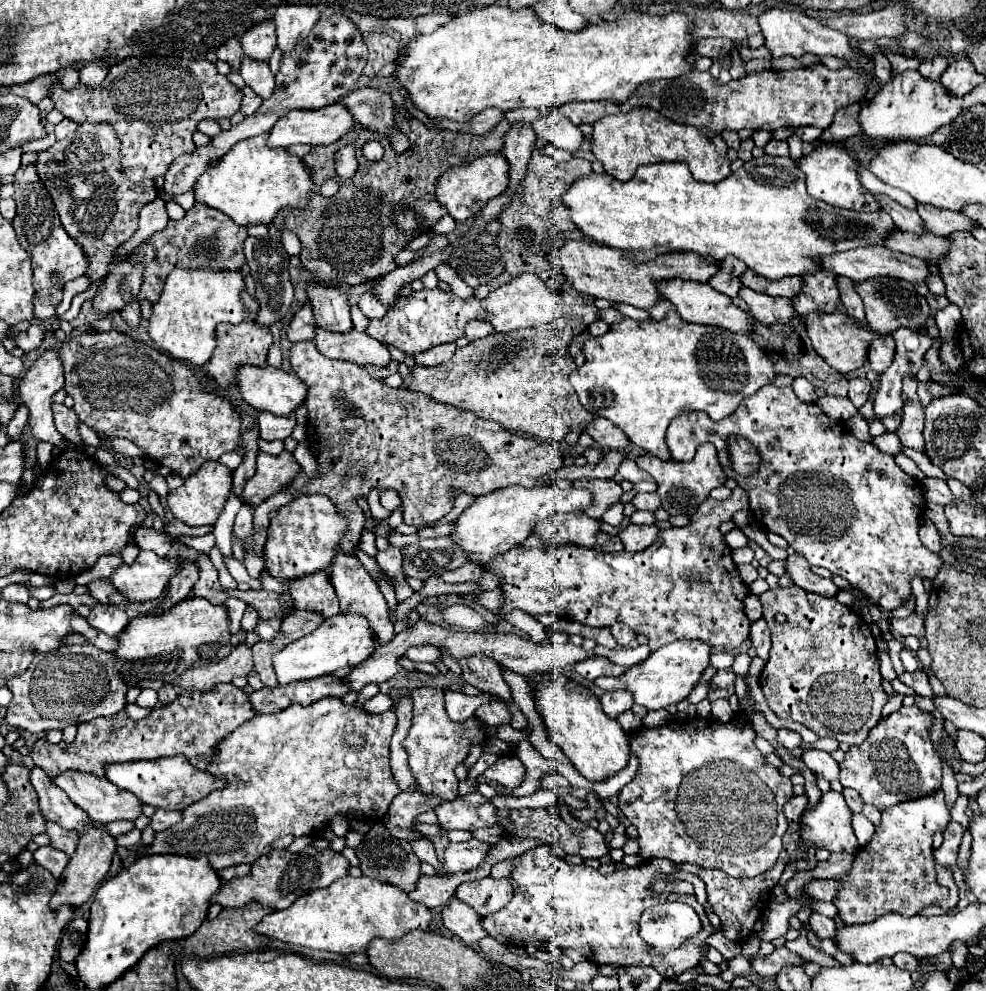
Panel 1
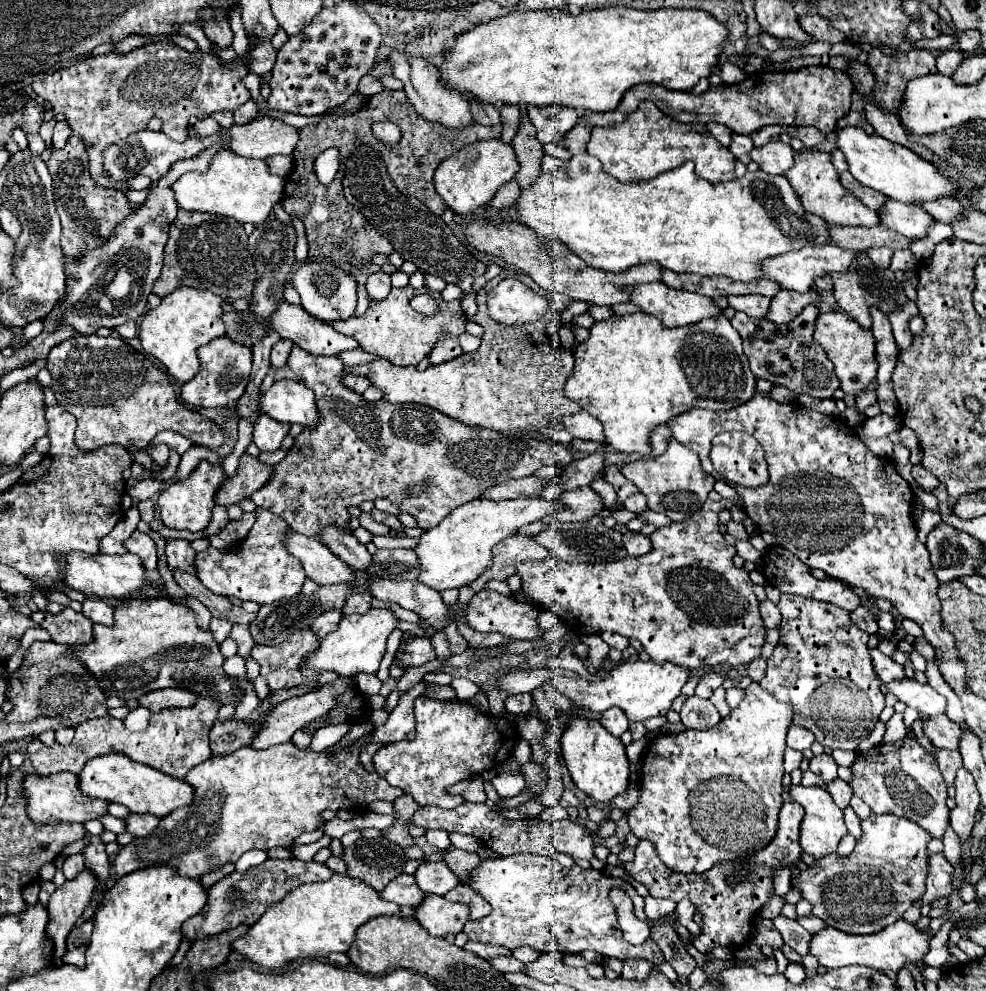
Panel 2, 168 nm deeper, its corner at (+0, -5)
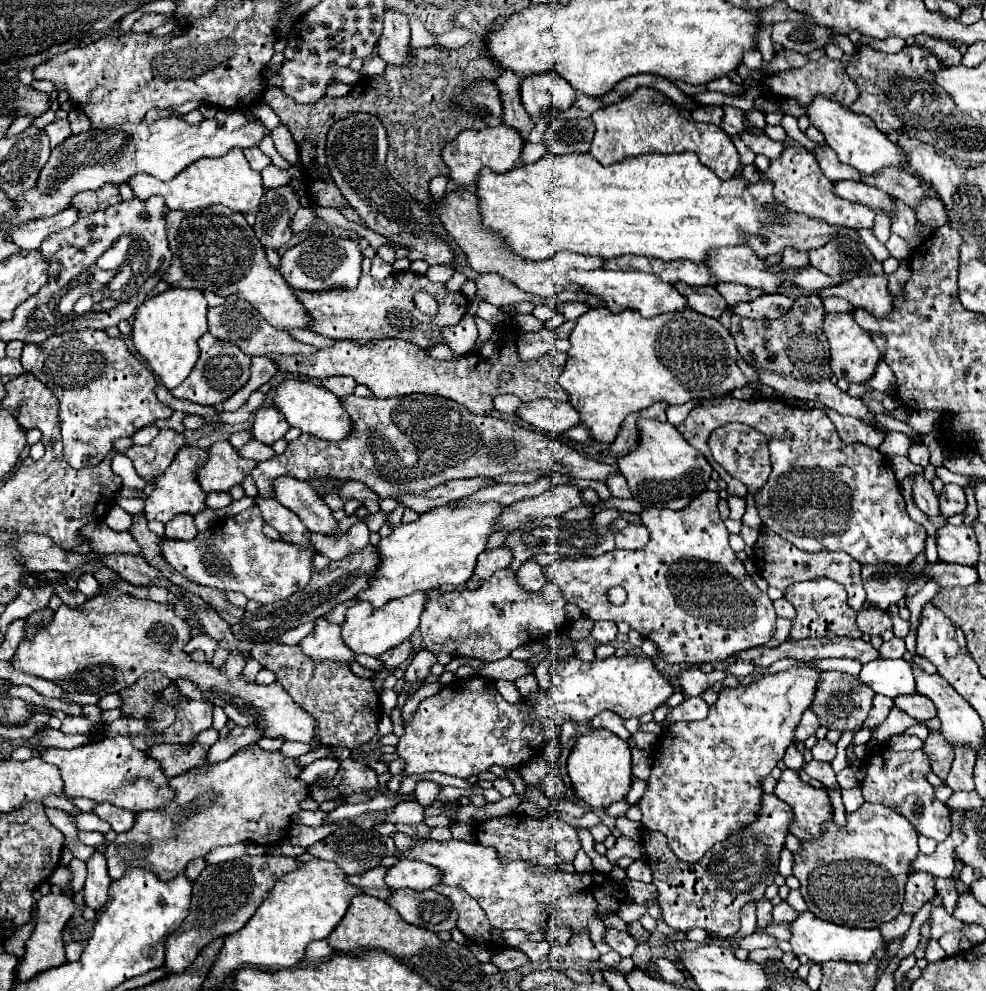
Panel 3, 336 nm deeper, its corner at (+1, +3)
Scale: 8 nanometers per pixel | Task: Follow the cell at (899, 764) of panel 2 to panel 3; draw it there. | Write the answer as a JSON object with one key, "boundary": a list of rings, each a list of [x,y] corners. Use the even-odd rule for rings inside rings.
{"boundary":[[[874,745],[868,749],[866,759],[862,761],[862,769],[866,771],[866,779],[860,783],[864,801],[882,803],[882,805],[896,809],[916,827],[920,835],[932,837],[938,843],[942,843],[948,837],[950,809],[942,801],[936,799],[934,787],[926,779],[926,775],[932,769],[930,769],[930,759],[922,749],[896,753],[888,749],[888,745]]]}

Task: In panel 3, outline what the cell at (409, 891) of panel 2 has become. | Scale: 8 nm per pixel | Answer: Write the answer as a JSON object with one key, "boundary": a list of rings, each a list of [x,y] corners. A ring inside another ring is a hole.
{"boundary":[[[376,867],[362,875],[352,875],[352,877],[348,877],[348,881],[362,889],[388,889],[388,885],[384,881],[386,873],[388,873],[388,867]]]}

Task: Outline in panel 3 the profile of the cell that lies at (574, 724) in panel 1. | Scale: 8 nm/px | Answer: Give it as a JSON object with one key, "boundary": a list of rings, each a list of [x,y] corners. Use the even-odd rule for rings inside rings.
{"boundary":[[[590,729],[586,735],[580,735],[572,747],[568,757],[568,775],[578,799],[592,807],[608,807],[610,803],[624,799],[632,785],[630,747],[610,731]]]}

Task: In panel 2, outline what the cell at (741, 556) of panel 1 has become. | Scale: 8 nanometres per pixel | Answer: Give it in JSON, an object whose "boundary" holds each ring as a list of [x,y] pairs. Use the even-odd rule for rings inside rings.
{"boundary":[[[737,541],[737,543],[735,543],[735,549],[737,549],[737,553],[739,553],[745,561],[753,561],[753,563],[755,563],[755,561],[761,557],[761,553],[759,553],[749,541]]]}

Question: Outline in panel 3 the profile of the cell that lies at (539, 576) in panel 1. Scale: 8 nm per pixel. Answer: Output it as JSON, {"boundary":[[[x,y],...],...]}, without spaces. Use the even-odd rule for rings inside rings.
{"boundary":[[[704,491],[700,493],[688,507],[684,507],[682,511],[668,511],[668,509],[646,509],[642,511],[642,525],[646,525],[646,529],[650,531],[650,541],[646,547],[642,549],[636,549],[636,551],[622,551],[622,549],[616,549],[616,551],[608,551],[600,557],[580,557],[580,559],[556,559],[552,561],[550,565],[544,567],[544,573],[550,581],[554,581],[560,589],[562,589],[562,597],[566,603],[572,603],[576,605],[584,617],[592,619],[592,621],[602,621],[602,619],[608,619],[608,621],[626,621],[634,631],[638,631],[644,639],[652,641],[658,649],[658,657],[668,661],[668,663],[714,663],[714,661],[726,661],[730,657],[736,657],[740,651],[746,651],[746,649],[752,649],[752,647],[758,647],[758,645],[764,645],[772,635],[774,635],[774,623],[776,623],[776,611],[772,607],[772,601],[766,593],[762,593],[756,583],[752,581],[752,577],[748,575],[744,563],[736,557],[736,553],[732,551],[732,547],[728,545],[728,529],[726,525],[720,521],[720,513],[718,513],[718,493],[716,491]],[[616,585],[622,585],[628,593],[628,599],[624,605],[616,607],[614,603],[608,601],[608,589],[616,587]]]}

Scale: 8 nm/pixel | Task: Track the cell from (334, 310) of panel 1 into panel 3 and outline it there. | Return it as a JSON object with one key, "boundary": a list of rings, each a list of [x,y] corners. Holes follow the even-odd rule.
{"boundary":[[[312,235],[282,255],[280,273],[288,281],[288,285],[298,291],[312,291],[312,293],[332,289],[352,291],[360,279],[360,263],[362,253],[358,241],[334,239],[328,235]]]}

